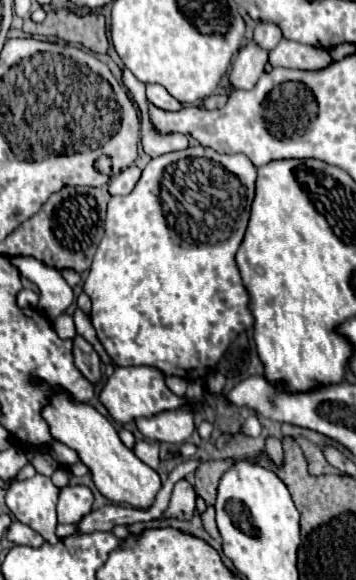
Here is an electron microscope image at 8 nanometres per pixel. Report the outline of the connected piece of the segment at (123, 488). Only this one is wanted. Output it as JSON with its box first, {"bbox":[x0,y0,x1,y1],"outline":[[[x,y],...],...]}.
{"bbox":[41,386,161,508],"outline":[[[55,386],[51,388],[49,402],[41,410],[43,420],[47,422],[53,440],[69,446],[77,452],[79,460],[89,468],[97,490],[117,502],[129,504],[133,508],[149,508],[155,500],[155,494],[161,488],[161,480],[153,468],[143,464],[133,450],[129,450],[121,440],[111,422],[99,414],[93,406],[77,402],[67,390]]]}

